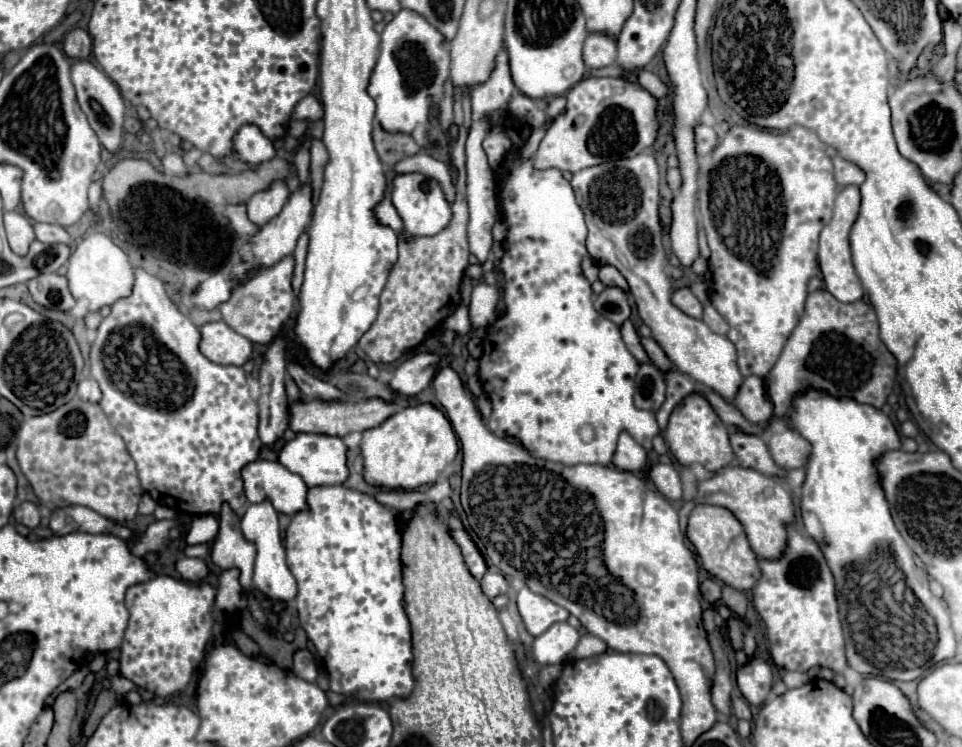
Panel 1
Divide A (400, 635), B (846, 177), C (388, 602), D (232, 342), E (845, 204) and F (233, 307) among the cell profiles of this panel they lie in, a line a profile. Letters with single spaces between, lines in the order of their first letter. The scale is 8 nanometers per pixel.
A C
B
D
E
F

